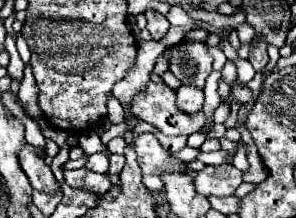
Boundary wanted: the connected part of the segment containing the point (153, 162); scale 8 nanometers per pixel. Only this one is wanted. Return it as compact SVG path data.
M141 133L135 139L135 151L137 151L137 163L143 171L143 185L153 193L159 193L163 189L161 173L165 173L165 171L187 171L185 163L171 157L161 147L161 143L157 141L157 137L153 133Z

